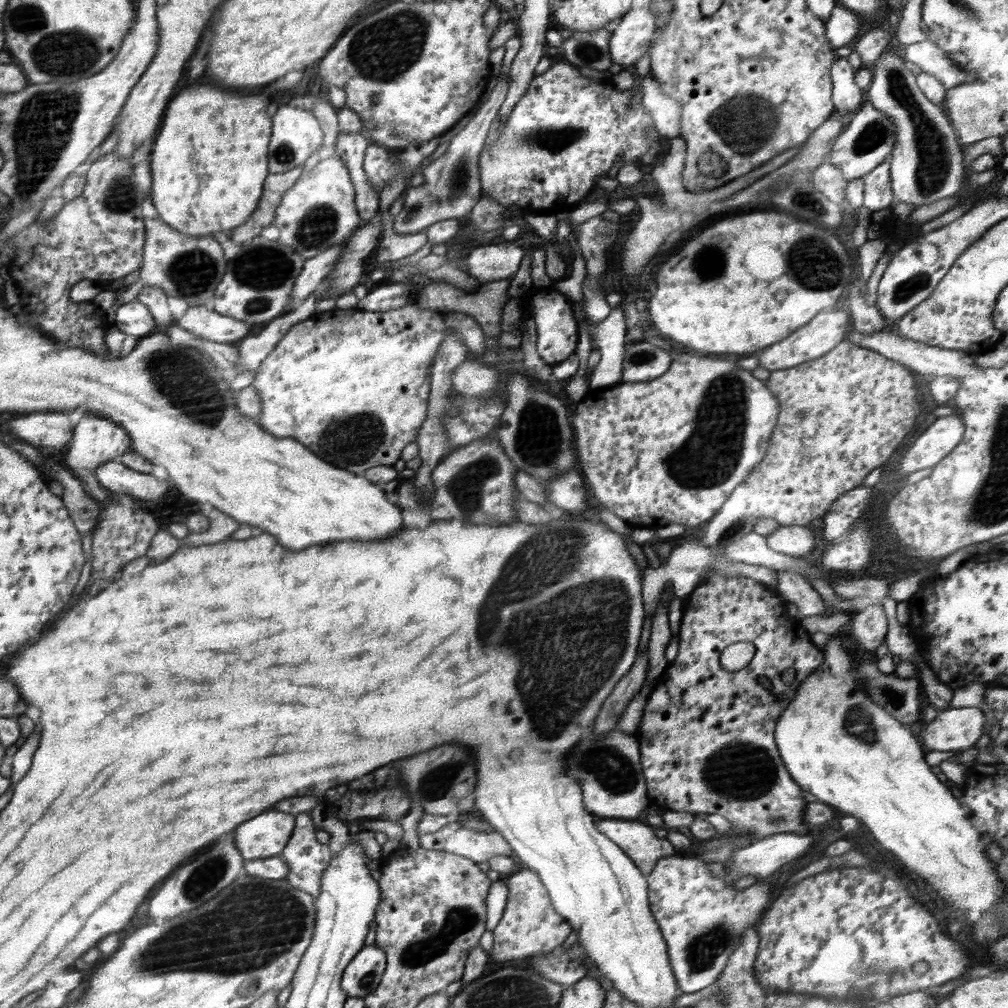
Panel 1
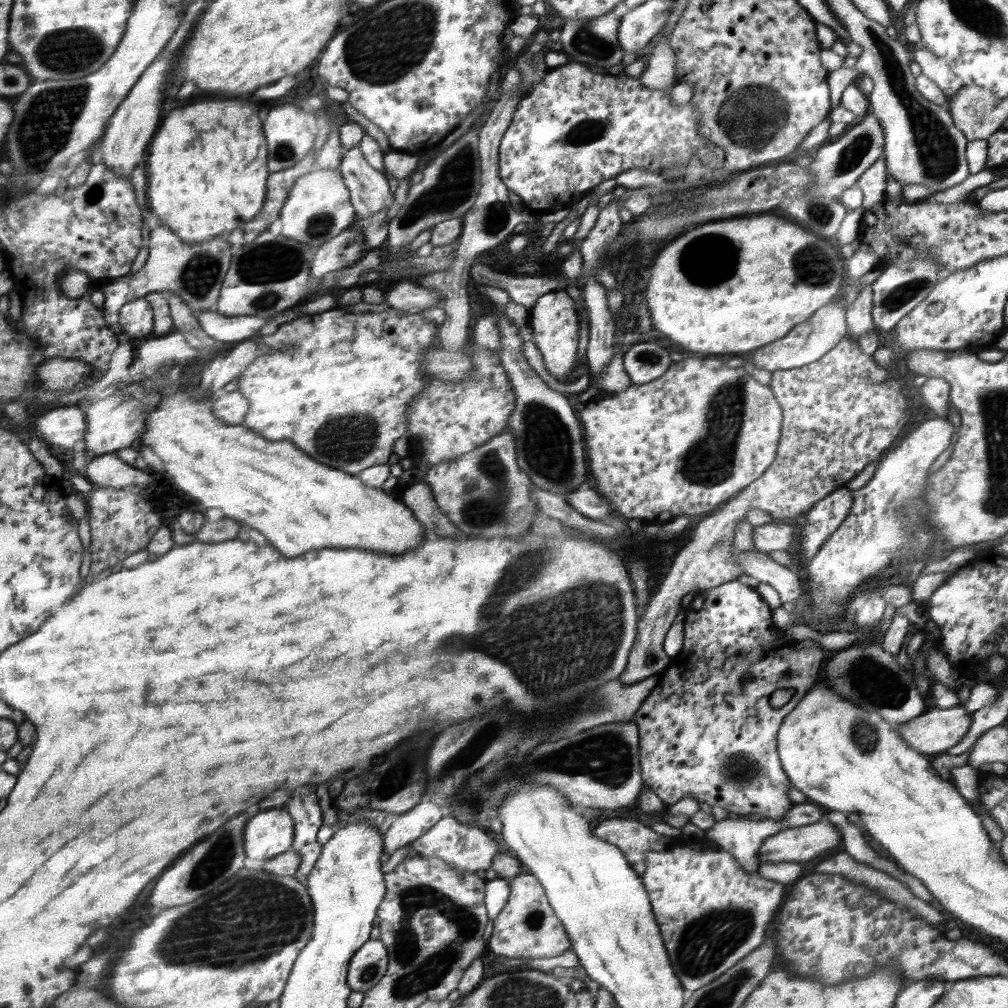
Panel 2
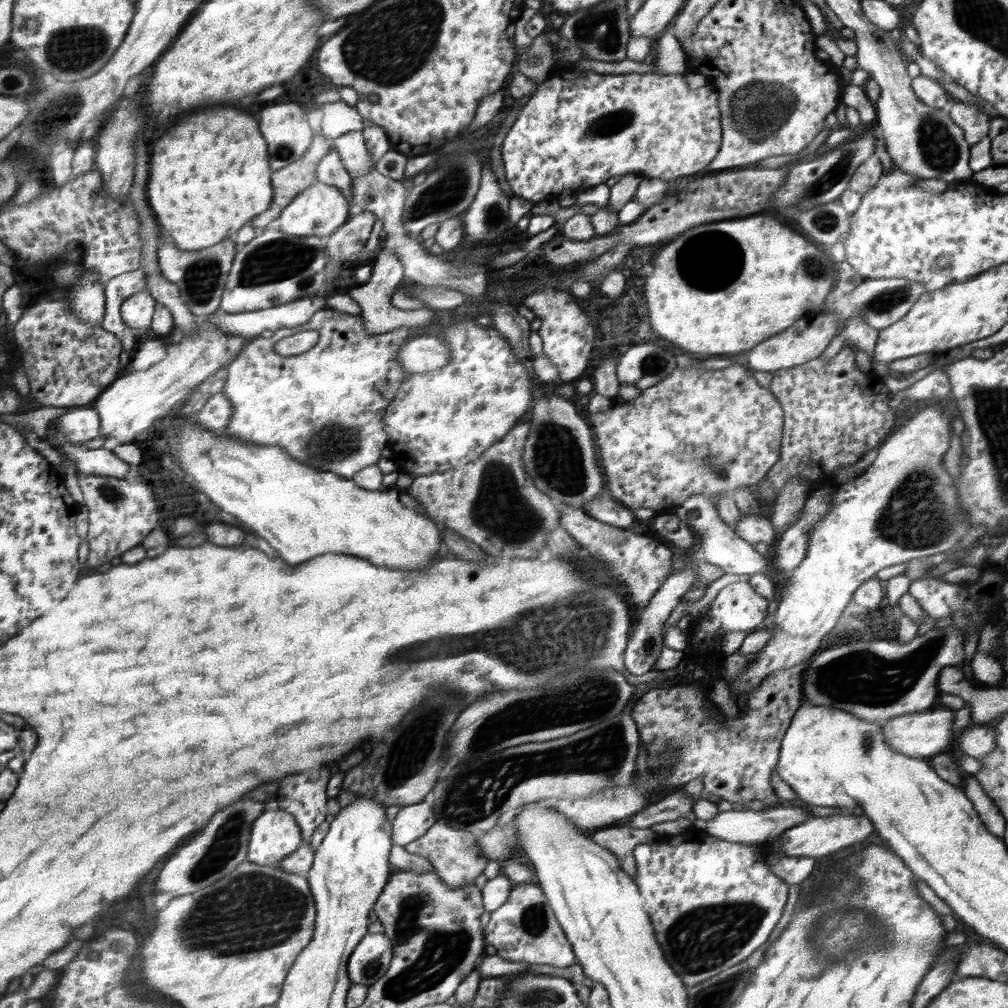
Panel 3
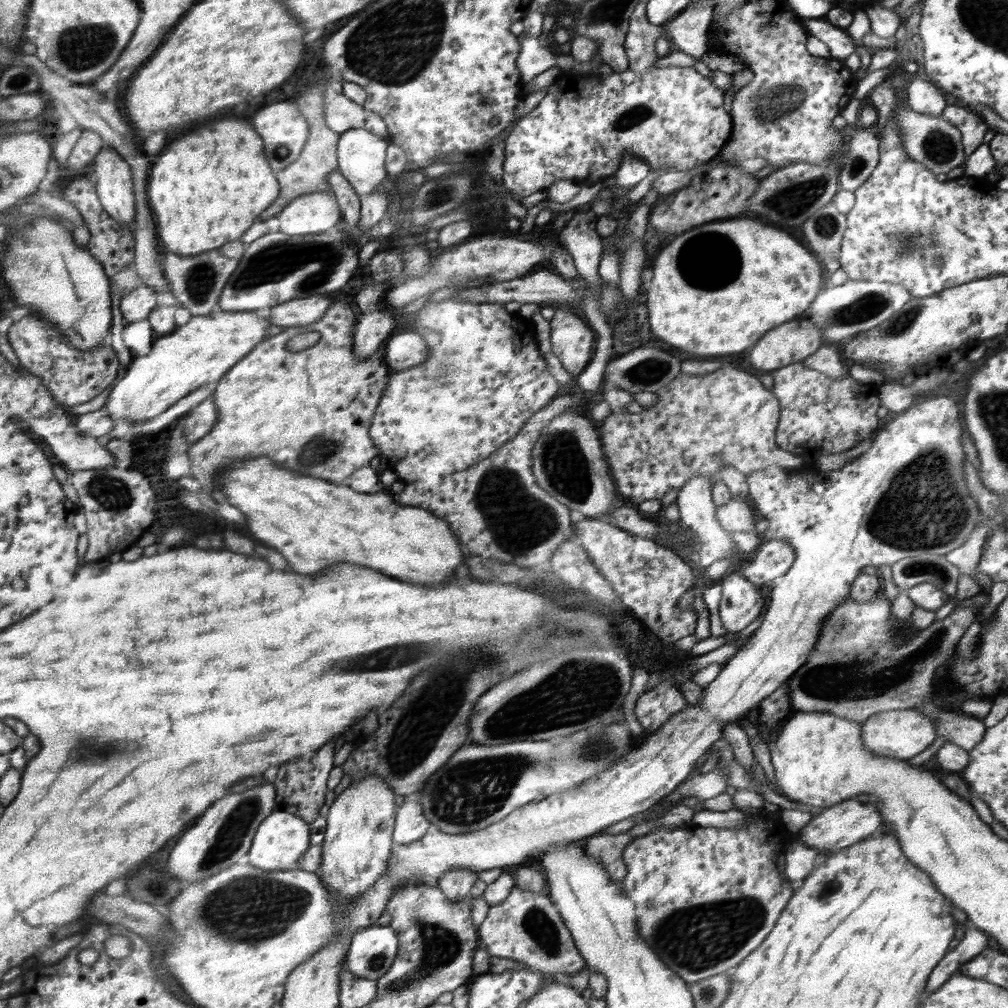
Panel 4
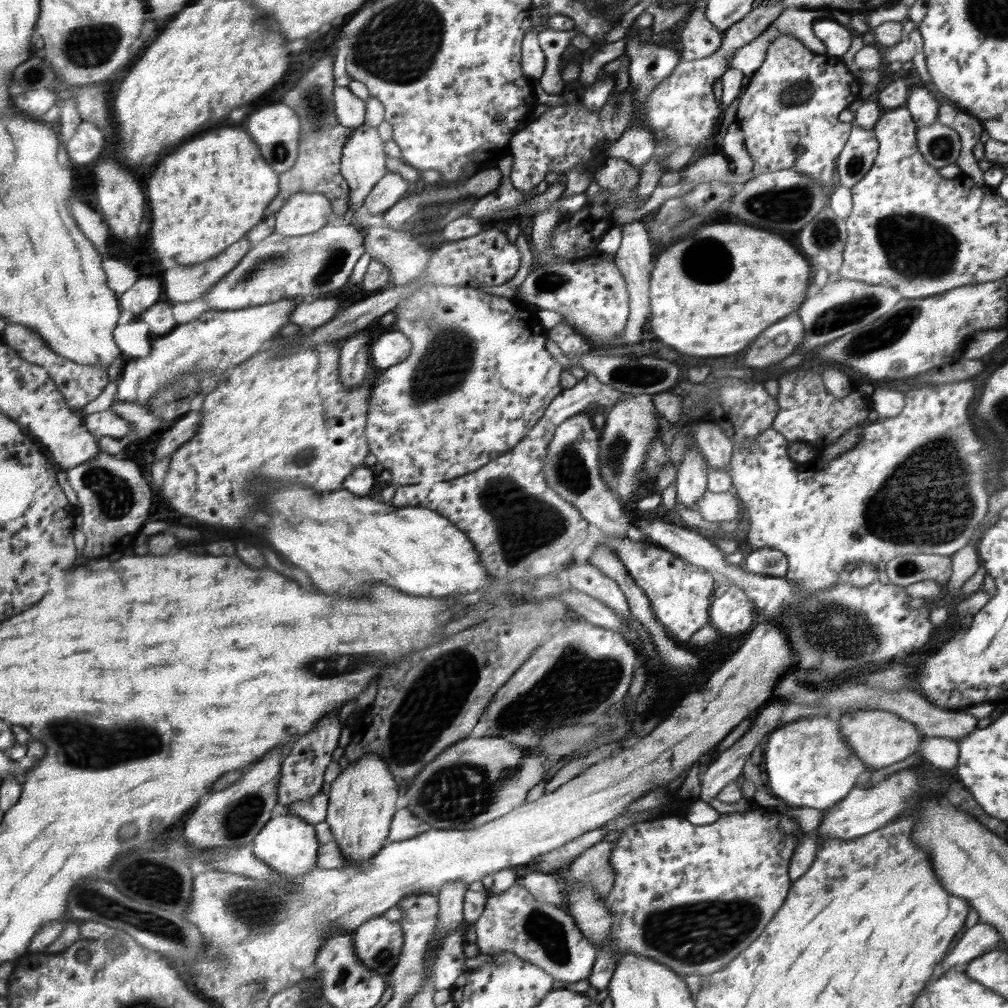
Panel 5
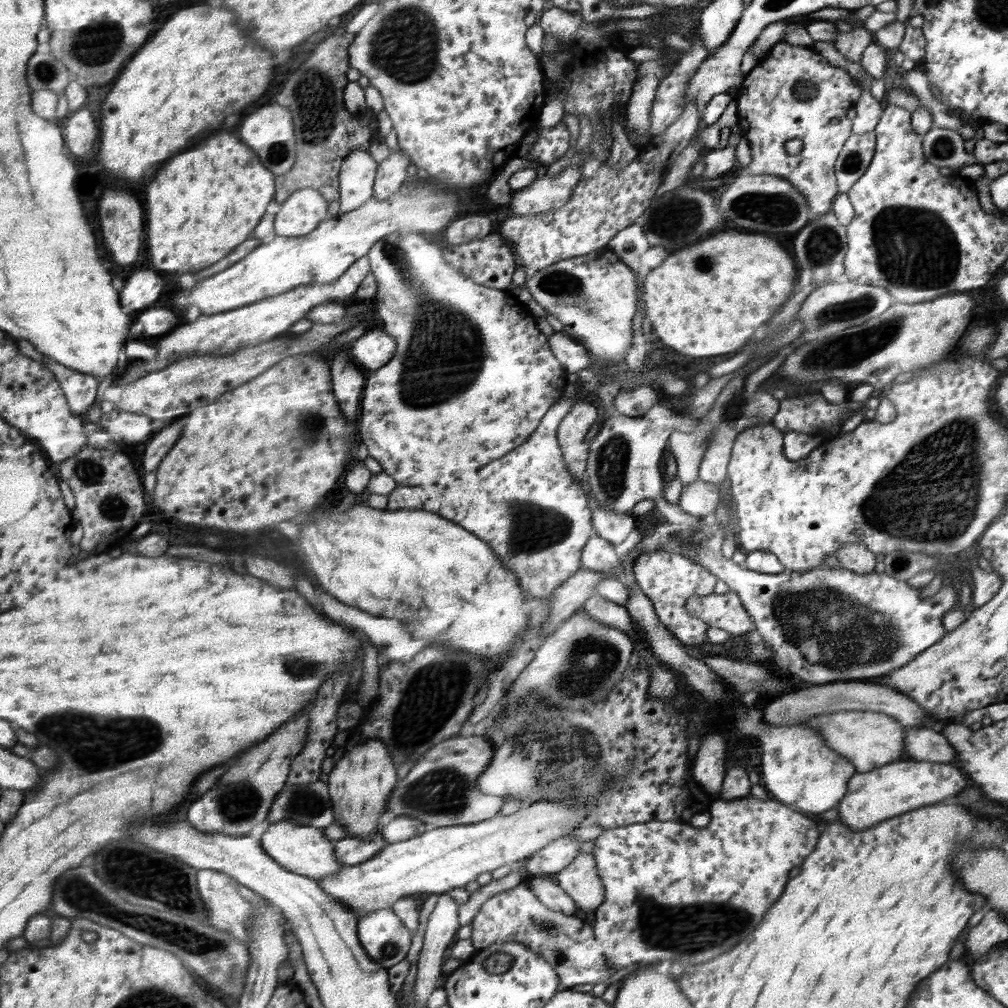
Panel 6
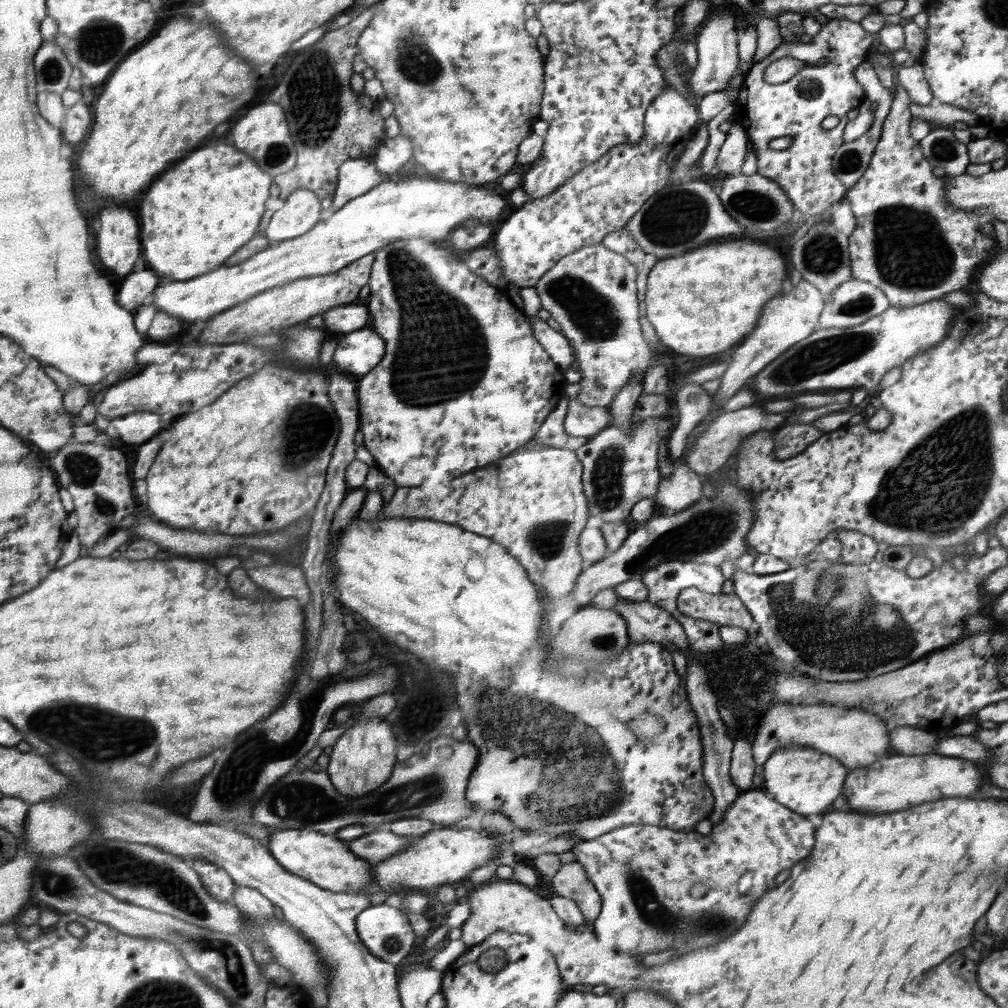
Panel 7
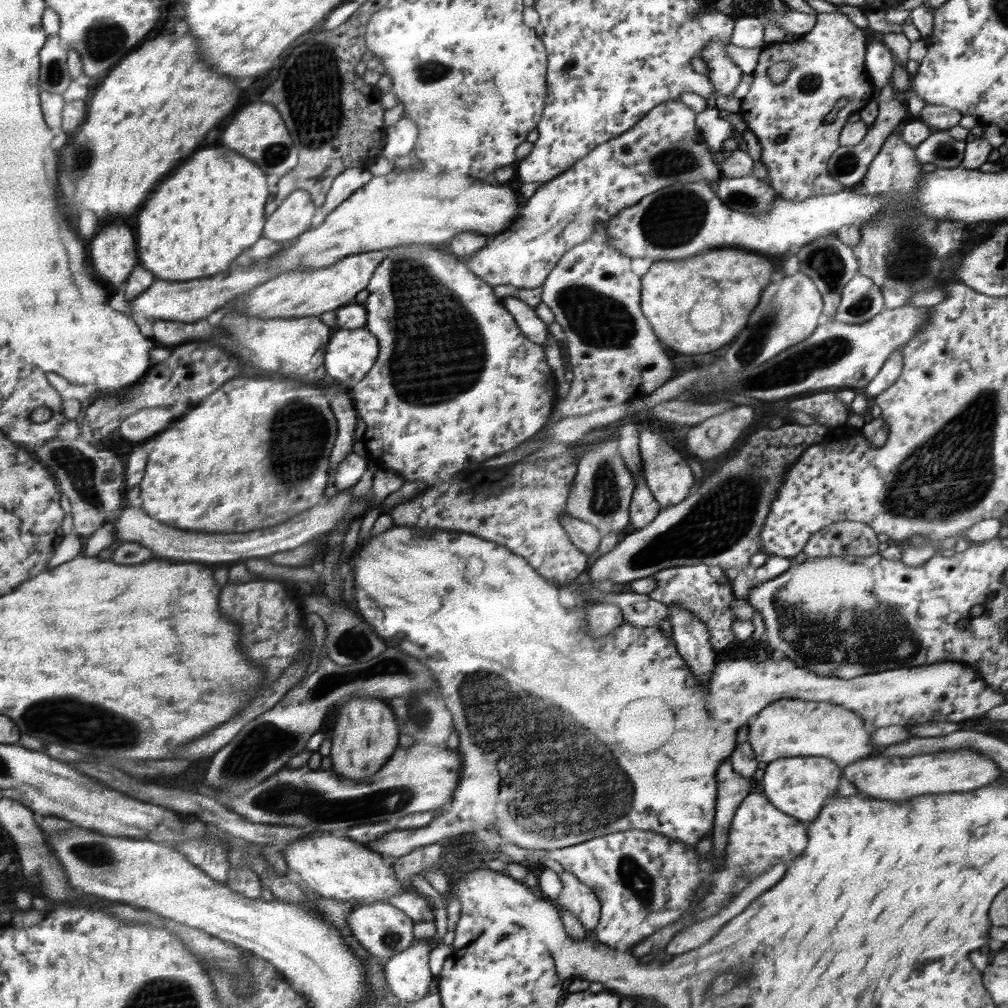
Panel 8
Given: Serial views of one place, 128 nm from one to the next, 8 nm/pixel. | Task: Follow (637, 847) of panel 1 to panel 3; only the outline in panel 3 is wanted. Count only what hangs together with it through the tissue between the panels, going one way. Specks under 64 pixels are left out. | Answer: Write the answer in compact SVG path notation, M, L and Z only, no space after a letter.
M608 826L592 833L592 840L596 844L615 853L623 871L634 876L638 870L638 862L635 860L635 848L639 844L656 844L658 834L648 828L632 828L629 826Z

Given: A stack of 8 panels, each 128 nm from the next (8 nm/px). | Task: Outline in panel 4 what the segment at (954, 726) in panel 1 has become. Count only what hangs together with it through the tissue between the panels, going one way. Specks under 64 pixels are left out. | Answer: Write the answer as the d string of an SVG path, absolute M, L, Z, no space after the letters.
M916 709L878 712L867 718L863 725L863 743L878 756L903 760L924 752L936 738L935 720Z

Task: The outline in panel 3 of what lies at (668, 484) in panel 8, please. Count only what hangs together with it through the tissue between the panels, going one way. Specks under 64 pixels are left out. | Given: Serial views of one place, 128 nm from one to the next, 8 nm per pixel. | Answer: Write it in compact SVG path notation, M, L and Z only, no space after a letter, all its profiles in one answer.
M743 514L741 519L736 523L735 533L752 546L758 542L764 542L770 546L780 535L780 532L774 529L771 521L759 514Z

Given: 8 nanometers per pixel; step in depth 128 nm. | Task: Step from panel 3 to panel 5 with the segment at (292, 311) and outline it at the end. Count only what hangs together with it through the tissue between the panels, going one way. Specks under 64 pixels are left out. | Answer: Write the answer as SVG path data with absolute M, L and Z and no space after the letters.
M318 298L312 302L300 299L298 306L290 316L290 321L302 329L312 330L334 319L338 310L340 306L335 298Z

